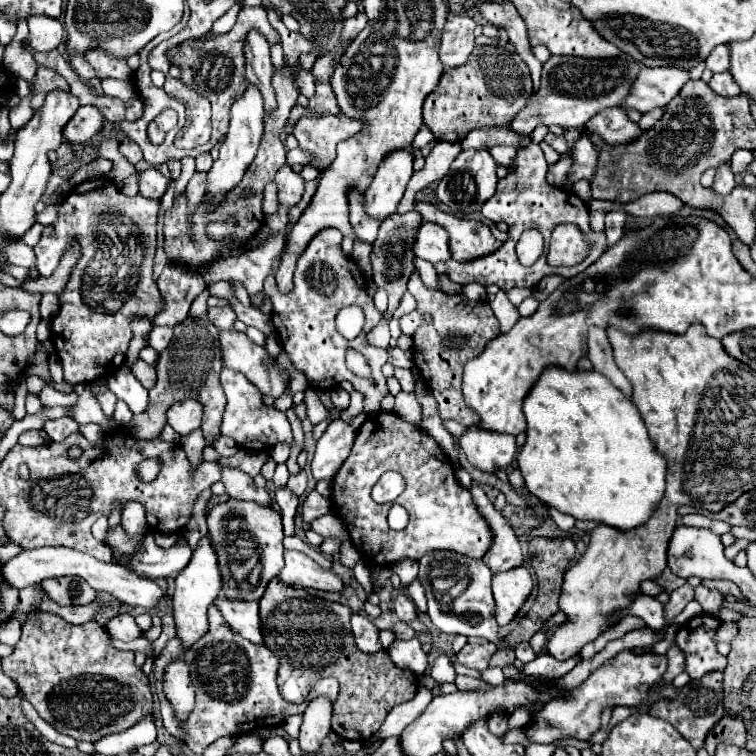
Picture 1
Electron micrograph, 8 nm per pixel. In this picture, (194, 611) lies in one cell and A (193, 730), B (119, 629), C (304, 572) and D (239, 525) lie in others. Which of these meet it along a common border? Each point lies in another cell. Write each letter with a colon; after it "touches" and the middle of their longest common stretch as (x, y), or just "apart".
A: touches (202, 636)
B: apart
C: apart
D: touches (217, 562)

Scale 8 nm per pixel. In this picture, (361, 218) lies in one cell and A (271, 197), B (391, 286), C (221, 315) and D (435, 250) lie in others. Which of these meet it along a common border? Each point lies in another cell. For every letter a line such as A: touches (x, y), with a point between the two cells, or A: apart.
A: apart
B: touches (377, 232)
C: apart
D: apart

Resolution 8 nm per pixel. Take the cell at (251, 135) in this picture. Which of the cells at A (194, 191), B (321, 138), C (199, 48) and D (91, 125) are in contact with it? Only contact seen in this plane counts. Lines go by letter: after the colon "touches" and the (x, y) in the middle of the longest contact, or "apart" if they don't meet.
A: touches (206, 183)
B: apart
C: touches (228, 114)
D: apart

